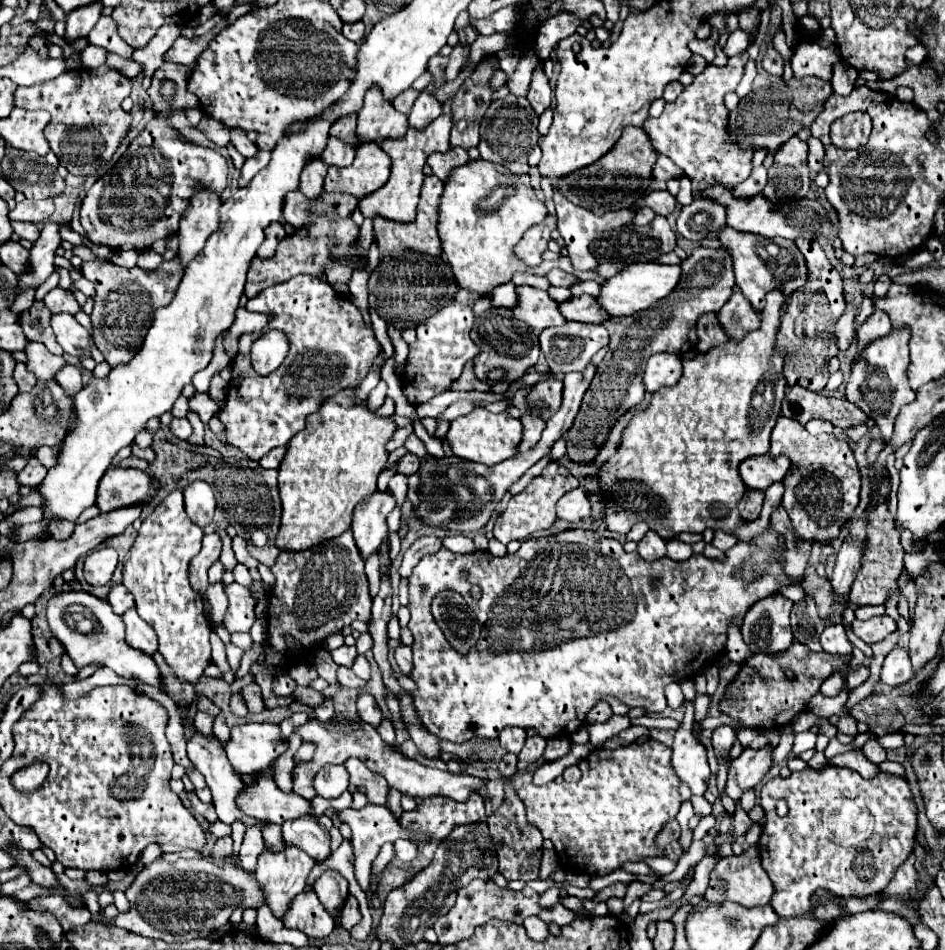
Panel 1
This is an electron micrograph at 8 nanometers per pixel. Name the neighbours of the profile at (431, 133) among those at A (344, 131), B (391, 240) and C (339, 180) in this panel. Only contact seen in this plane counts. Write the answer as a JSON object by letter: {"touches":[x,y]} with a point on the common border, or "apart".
{"A":"apart","B":{"touches":[416,208]},"C":{"touches":[388,176]}}

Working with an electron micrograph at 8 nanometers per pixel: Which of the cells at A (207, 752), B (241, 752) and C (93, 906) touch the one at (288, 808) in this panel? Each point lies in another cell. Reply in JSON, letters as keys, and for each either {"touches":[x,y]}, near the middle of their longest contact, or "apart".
{"A":{"touches":[242,812]},"B":{"touches":[263,768]},"C":"apart"}

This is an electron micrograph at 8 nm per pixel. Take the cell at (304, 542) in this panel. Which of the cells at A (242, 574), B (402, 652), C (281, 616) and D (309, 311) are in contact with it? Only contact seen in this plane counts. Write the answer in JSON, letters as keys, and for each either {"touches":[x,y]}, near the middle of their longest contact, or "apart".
{"A":"apart","B":"apart","C":{"touches":[316,545]},"D":{"touches":[317,411]}}

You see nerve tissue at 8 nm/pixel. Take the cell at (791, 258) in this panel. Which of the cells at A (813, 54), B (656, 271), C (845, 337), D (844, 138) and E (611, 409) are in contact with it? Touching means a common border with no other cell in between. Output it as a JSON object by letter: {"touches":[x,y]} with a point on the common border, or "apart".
{"A":"apart","B":"apart","C":"apart","D":"apart","E":{"touches":[731,262]}}

